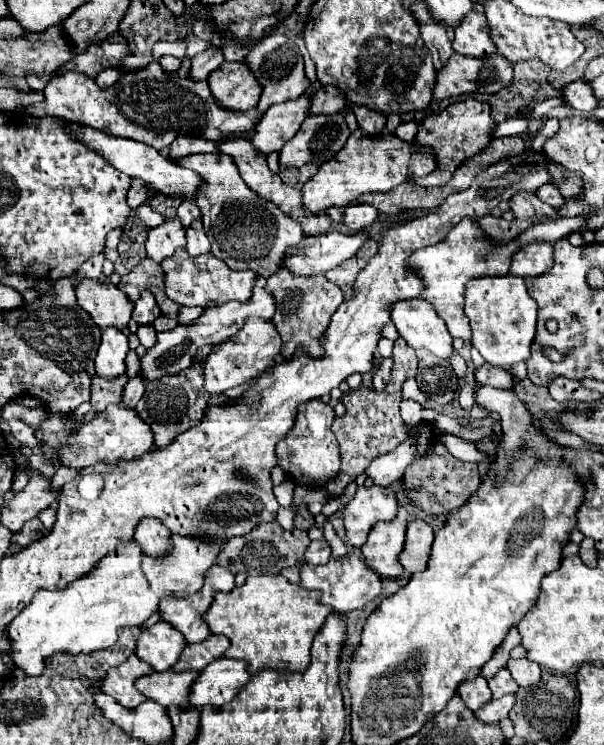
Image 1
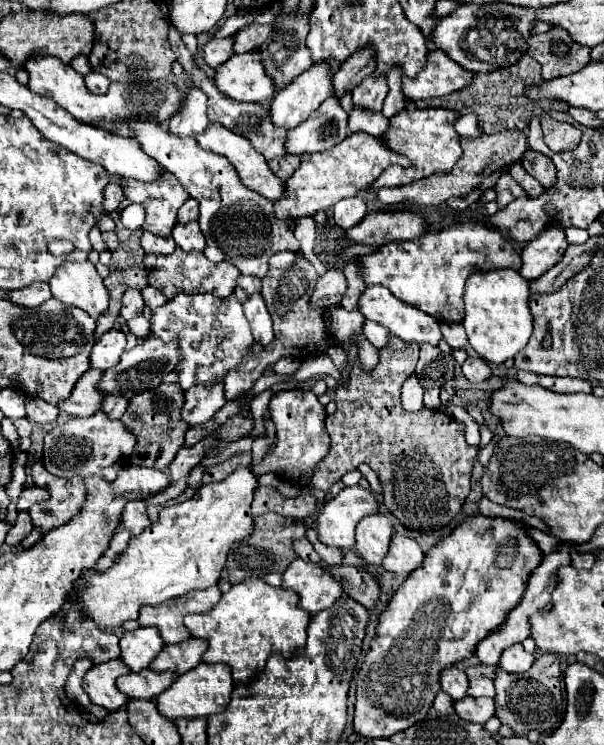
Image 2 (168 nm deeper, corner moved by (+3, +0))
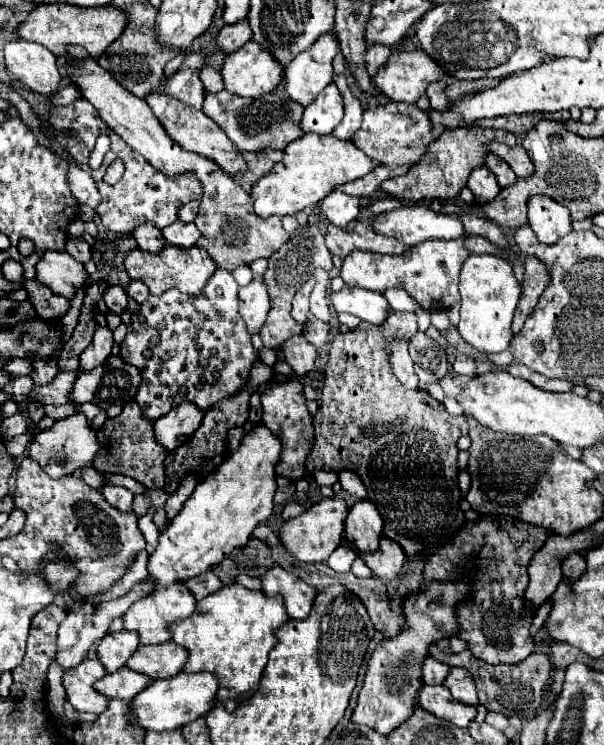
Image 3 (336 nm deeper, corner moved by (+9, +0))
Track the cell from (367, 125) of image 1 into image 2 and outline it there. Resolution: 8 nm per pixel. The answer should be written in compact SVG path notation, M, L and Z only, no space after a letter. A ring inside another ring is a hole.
M368 76L362 84L358 84L352 90L352 102L354 102L354 106L360 106L364 110L380 112L386 94L388 94L386 82L380 82L380 78L374 80L374 78Z

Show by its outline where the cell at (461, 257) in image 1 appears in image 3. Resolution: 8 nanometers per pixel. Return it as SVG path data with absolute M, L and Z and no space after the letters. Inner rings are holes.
M464 238L460 240L426 240L414 246L406 256L384 256L374 252L352 252L344 258L340 276L348 286L360 286L374 292L384 292L386 288L404 288L426 312L448 310L460 302L458 276L464 260L470 252L464 248Z

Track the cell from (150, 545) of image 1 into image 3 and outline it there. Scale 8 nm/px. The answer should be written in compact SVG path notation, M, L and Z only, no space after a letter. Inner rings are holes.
M106 484L106 486L102 488L102 494L104 494L104 498L106 498L114 508L118 508L118 510L122 510L122 512L132 510L132 498L134 498L134 494L132 494L130 490L126 490L126 488L122 488L122 486Z

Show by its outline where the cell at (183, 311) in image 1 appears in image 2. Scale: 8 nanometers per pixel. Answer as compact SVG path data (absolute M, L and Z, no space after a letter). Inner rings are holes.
M146 286L144 290L142 290L142 296L144 296L144 304L148 306L148 308L158 308L160 304L168 304L168 300L166 300L166 296L158 290L158 288L152 288L152 286Z

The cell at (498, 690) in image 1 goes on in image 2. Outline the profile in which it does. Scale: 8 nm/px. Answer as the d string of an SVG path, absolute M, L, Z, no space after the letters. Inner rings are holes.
M472 666L466 670L468 680L470 680L470 688L468 694L470 696L494 696L494 678L496 678L496 670L498 666Z

